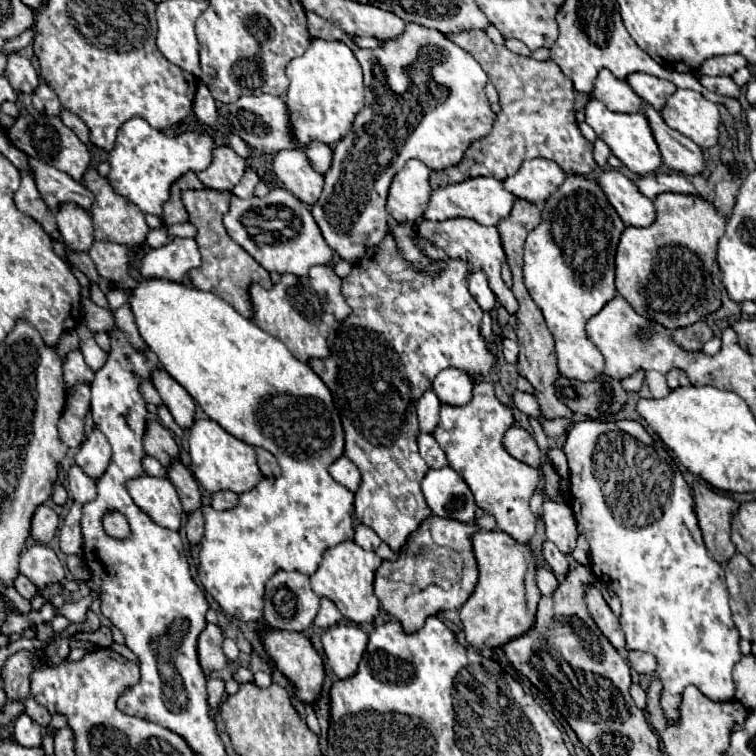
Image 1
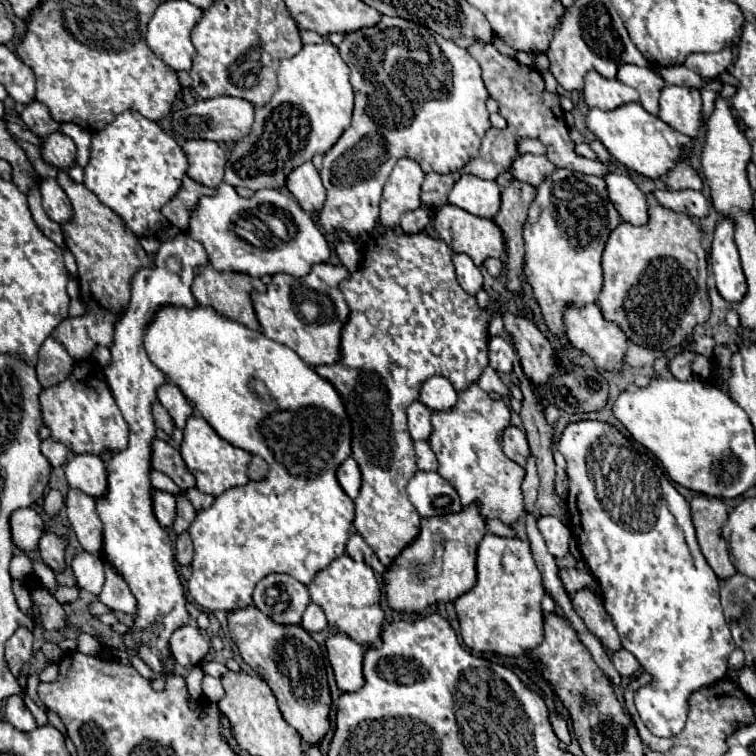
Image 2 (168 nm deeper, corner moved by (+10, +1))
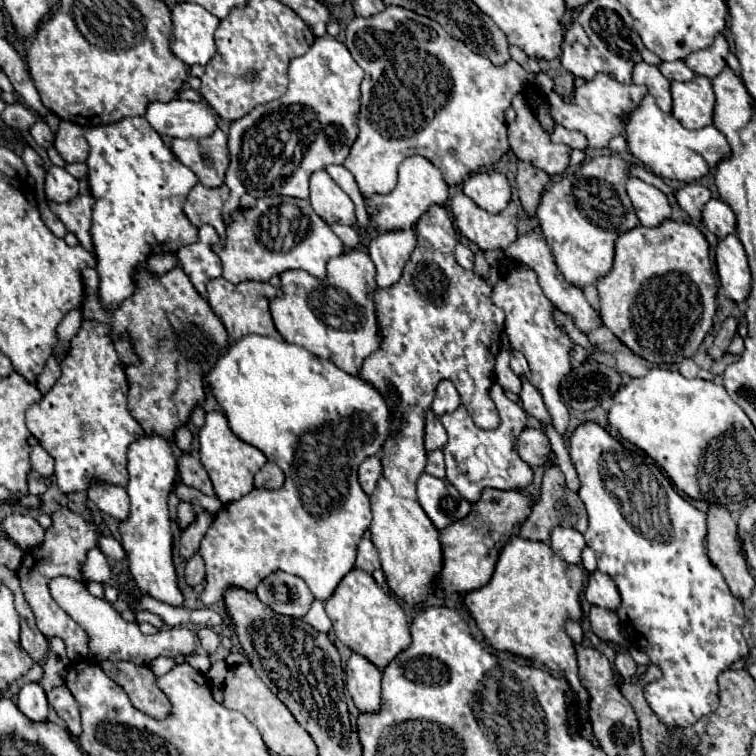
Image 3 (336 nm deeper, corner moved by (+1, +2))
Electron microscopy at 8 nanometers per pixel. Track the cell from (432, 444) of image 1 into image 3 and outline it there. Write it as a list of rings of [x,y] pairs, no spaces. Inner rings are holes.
[[[437,450],[437,452],[429,452],[427,454],[427,466],[425,466],[425,472],[435,476],[435,478],[445,478],[445,462],[443,462],[443,452]]]

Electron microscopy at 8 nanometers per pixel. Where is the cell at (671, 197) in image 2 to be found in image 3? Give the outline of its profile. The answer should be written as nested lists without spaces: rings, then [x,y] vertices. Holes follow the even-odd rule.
[[[709,200],[703,208],[703,224],[717,238],[725,238],[729,234],[735,234],[737,218],[735,212],[723,200]]]

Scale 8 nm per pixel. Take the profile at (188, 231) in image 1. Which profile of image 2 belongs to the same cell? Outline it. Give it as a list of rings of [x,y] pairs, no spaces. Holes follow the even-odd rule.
[[[220,183],[214,195],[200,197],[198,209],[190,217],[186,231],[192,239],[200,241],[208,253],[210,263],[218,271],[242,271],[252,277],[288,273],[304,277],[312,265],[330,259],[330,247],[316,223],[302,211],[302,207],[284,189],[260,189],[254,197],[240,197],[232,185]],[[264,213],[278,215],[288,227],[288,239],[278,239],[262,221]]]

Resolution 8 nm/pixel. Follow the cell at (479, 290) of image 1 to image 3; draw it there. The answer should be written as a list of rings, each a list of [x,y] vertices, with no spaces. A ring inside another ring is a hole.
[[[457,244],[457,248],[455,248],[455,258],[457,258],[457,262],[459,262],[463,268],[473,270],[473,258],[475,258],[475,254],[473,254],[473,250],[471,250],[467,244]]]

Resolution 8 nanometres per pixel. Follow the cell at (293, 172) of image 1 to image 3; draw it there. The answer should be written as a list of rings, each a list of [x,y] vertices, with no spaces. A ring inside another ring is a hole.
[[[325,170],[313,174],[309,202],[327,224],[345,224],[345,226],[357,224],[355,206],[351,198],[331,180],[331,176]]]

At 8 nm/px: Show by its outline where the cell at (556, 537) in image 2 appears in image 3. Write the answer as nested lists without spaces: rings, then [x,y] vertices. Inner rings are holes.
[[[555,526],[551,530],[551,548],[563,562],[579,564],[581,552],[585,548],[585,538],[581,532],[577,532],[573,528]]]

